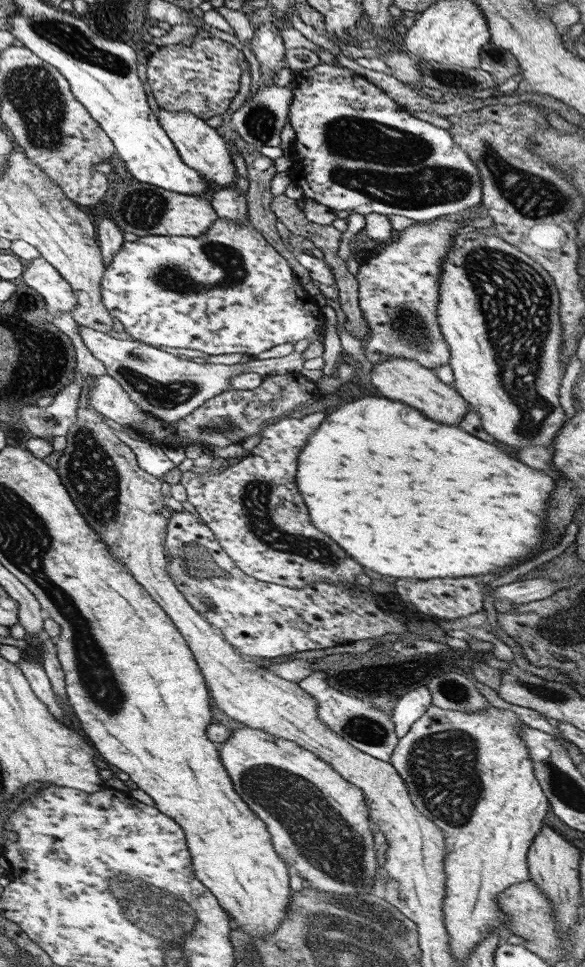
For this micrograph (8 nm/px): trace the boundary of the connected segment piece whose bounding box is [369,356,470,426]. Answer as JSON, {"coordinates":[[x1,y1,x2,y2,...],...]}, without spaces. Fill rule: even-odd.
{"coordinates":[[383,358,383,362,371,366,370,382,373,387,388,400,403,402,427,416,433,422,457,426,462,418,470,412,469,404,453,388,447,387,437,375,413,360,407,358]]}

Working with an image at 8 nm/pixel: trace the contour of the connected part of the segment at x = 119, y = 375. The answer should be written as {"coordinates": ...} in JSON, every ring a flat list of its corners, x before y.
{"coordinates":[[77,326,77,333,89,352,101,360,106,374,121,386,129,400,141,411,167,423,177,423,181,418,191,414,205,400,229,390,229,378,237,373,256,372,262,376,282,375,293,371,299,373,305,362,301,353,293,351,278,358,252,359,242,364,195,363,189,358,174,356,157,347,135,340,111,338,106,333,87,327]]}

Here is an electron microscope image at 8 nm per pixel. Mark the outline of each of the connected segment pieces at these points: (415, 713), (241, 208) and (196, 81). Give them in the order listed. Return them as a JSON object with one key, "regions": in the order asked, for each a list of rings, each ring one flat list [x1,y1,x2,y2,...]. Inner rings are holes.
{"regions":[[[425,685,408,691,397,699,393,709,391,709,390,716,391,721,393,721,395,736,403,738,415,719,419,718,431,704,431,694]],[[235,186,216,189,209,198,217,217,229,221,243,221,247,217,246,195,237,192]],[[212,37,198,40,188,48,179,43,160,44,159,49,148,56,145,81,157,106,167,111,191,113,205,121,227,111,239,88,241,60,244,56,235,46]]]}

